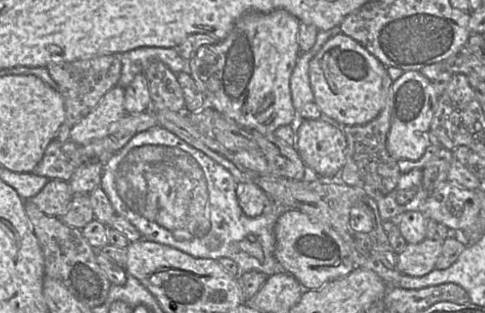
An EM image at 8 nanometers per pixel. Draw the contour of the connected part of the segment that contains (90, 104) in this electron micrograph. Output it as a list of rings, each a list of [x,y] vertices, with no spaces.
[[[109,54],[91,59],[49,64],[46,69],[59,86],[64,100],[65,121],[54,136],[53,141],[64,143],[70,140],[71,126],[87,116],[101,101],[103,96],[119,81],[122,61],[121,54]]]

